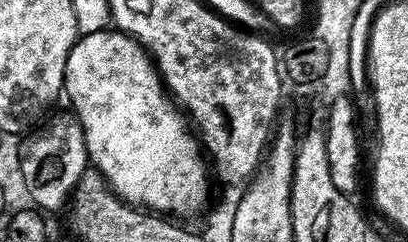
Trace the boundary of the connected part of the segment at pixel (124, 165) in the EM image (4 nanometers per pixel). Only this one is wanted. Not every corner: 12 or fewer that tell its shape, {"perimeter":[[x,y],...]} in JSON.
{"perimeter":[[78,36],[64,96],[127,205],[200,214],[203,146],[144,45]]}

